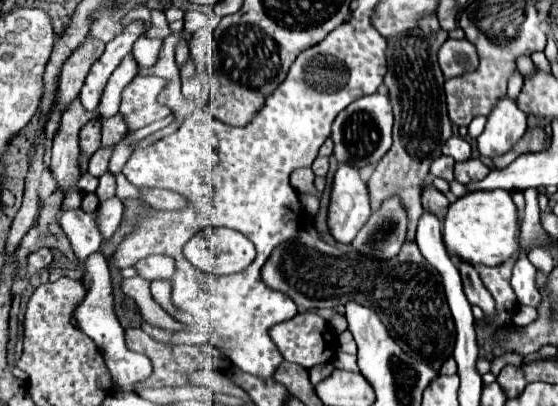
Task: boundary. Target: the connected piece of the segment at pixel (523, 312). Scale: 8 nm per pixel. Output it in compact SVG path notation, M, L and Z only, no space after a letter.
M519 306L517 312L513 314L513 322L515 322L517 326L529 326L531 322L535 322L535 316L537 316L537 310L535 310L535 308Z

